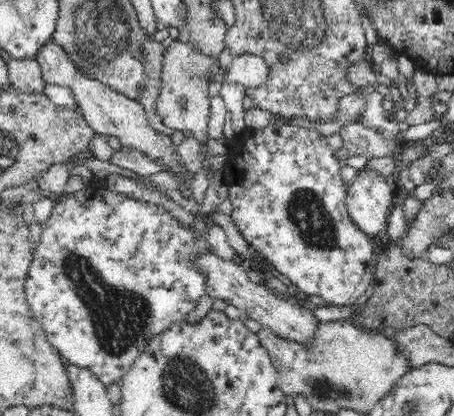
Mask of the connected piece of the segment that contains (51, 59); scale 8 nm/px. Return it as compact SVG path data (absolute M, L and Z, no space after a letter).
M53 41L40 49L36 59L41 64L43 77L48 84L68 88L72 92L80 105L80 114L90 129L98 135L116 136L123 148L144 154L151 162L158 164L160 170L176 176L178 185L182 181L192 192L192 172L182 161L180 146L176 146L167 135L149 126L146 112L140 102L127 98L99 79L88 76L67 50Z

